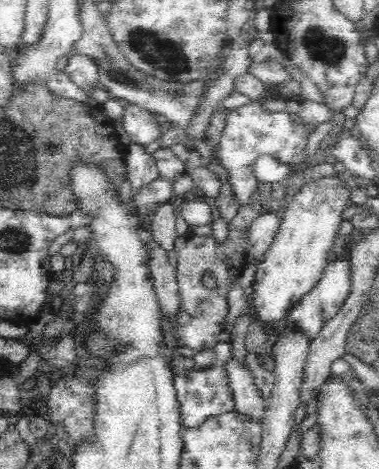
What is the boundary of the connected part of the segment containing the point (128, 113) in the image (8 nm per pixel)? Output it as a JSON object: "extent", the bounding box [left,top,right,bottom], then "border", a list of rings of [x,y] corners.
{"extent":[121,103,162,145],"border":[[[127,103],[123,106],[121,124],[123,124],[123,130],[131,138],[131,142],[141,145],[147,145],[157,138],[159,139],[162,133],[156,121],[156,116],[145,107],[135,103]]]}

